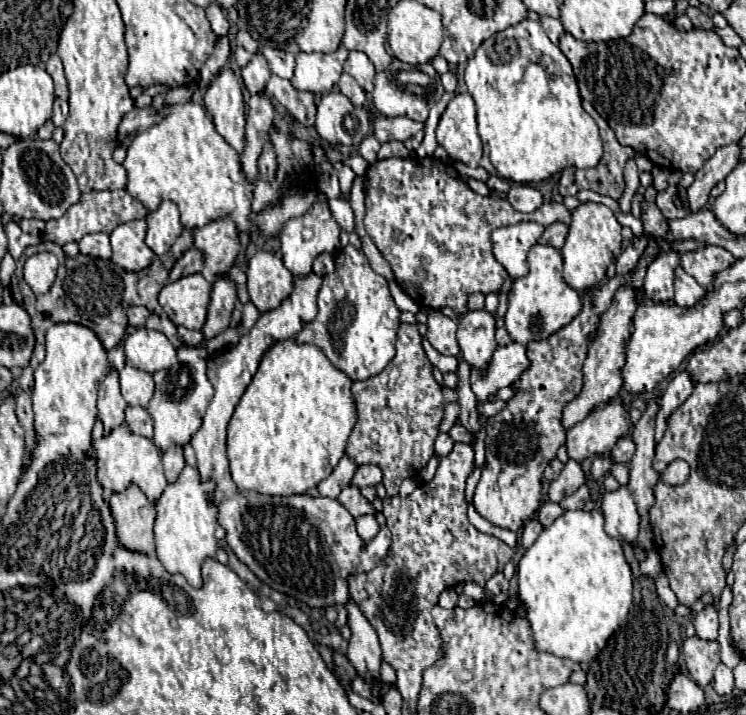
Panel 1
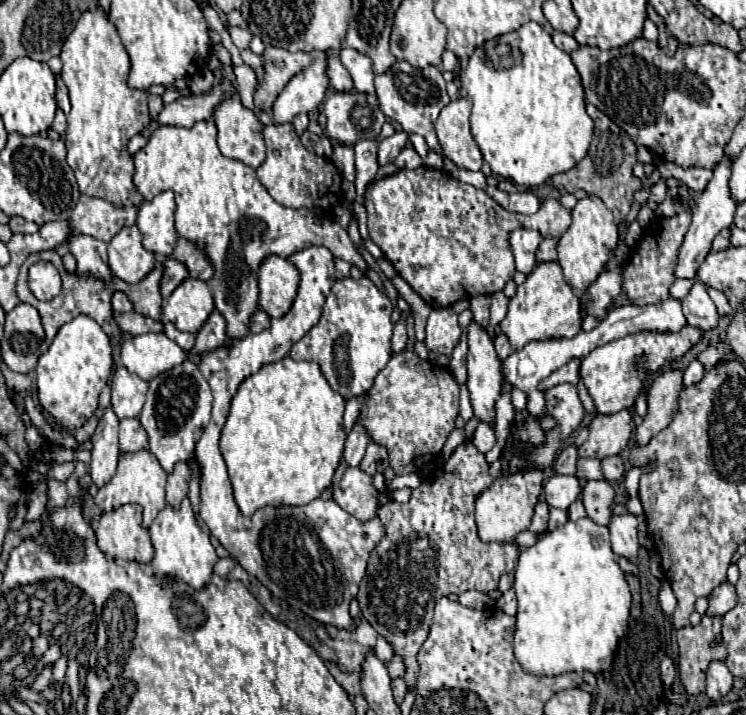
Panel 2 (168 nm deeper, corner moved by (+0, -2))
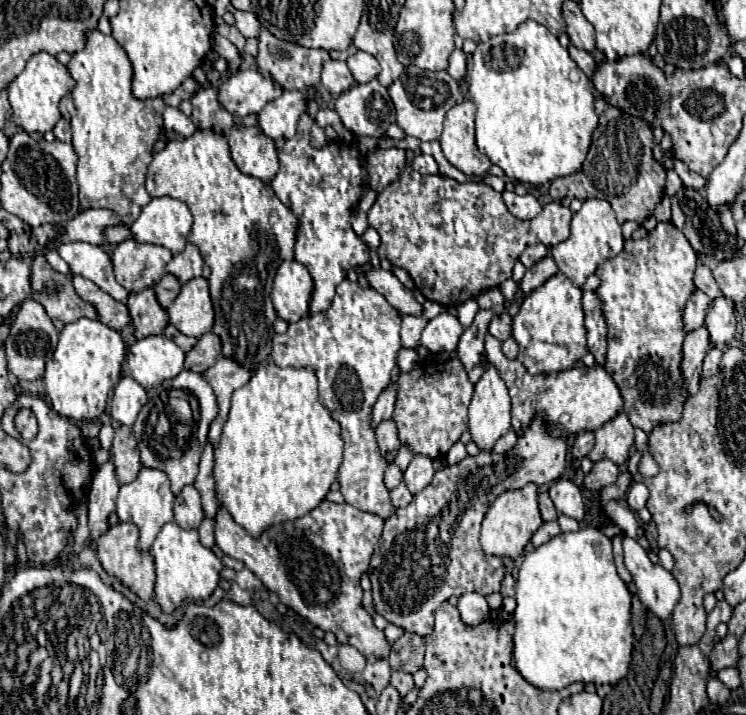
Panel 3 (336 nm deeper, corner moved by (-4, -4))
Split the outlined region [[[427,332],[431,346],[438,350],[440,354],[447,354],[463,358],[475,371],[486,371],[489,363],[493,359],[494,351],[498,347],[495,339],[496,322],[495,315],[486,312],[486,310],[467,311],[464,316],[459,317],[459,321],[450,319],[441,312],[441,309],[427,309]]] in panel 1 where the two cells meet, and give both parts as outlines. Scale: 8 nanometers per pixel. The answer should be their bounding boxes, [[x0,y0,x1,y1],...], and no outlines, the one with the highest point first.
[[427,309,461,357],[457,310,498,371]]

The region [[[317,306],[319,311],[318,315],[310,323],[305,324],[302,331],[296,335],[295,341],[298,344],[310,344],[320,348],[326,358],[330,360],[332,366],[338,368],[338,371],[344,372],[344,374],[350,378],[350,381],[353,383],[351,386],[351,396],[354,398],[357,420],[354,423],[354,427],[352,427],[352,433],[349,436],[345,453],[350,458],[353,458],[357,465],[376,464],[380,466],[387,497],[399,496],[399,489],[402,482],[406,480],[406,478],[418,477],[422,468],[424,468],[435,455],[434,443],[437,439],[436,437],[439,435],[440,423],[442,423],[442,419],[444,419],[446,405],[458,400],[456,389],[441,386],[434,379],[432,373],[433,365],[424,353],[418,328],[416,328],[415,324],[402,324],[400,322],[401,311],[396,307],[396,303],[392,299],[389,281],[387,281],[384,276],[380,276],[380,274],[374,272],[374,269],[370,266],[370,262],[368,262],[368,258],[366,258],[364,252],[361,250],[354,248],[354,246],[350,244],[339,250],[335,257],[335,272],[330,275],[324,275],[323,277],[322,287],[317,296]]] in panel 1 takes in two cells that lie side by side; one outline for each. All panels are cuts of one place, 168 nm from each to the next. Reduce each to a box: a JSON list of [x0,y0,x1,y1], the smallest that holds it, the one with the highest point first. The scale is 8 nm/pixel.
[[296,244,401,383],[345,323,458,497]]

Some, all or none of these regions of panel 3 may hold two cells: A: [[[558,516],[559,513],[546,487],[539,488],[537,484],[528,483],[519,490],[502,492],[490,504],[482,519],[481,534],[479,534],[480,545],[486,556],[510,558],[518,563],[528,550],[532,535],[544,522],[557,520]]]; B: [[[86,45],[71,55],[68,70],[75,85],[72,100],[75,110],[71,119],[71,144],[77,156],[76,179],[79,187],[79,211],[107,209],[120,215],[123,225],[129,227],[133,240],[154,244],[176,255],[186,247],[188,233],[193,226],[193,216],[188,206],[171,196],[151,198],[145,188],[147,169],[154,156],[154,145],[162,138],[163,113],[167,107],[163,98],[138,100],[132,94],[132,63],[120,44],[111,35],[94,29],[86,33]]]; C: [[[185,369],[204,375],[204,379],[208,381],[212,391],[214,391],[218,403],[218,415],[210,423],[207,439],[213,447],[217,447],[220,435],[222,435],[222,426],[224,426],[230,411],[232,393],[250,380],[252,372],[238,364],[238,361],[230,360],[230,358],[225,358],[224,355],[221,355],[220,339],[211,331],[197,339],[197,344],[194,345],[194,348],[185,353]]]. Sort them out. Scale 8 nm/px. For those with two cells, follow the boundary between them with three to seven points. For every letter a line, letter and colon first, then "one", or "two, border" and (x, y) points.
A: two, border (540, 488), (537, 494), (537, 501), (539, 513), (544, 521)
B: two, border (151, 198), (141, 208), (129, 227)
C: two, border (220, 354), (212, 364), (203, 374)

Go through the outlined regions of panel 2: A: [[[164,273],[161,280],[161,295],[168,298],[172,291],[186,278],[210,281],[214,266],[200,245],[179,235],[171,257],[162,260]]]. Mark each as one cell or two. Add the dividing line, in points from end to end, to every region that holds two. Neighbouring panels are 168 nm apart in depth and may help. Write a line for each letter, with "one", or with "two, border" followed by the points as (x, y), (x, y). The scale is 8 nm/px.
A: two, border (170, 257), (178, 259), (184, 264), (190, 276)

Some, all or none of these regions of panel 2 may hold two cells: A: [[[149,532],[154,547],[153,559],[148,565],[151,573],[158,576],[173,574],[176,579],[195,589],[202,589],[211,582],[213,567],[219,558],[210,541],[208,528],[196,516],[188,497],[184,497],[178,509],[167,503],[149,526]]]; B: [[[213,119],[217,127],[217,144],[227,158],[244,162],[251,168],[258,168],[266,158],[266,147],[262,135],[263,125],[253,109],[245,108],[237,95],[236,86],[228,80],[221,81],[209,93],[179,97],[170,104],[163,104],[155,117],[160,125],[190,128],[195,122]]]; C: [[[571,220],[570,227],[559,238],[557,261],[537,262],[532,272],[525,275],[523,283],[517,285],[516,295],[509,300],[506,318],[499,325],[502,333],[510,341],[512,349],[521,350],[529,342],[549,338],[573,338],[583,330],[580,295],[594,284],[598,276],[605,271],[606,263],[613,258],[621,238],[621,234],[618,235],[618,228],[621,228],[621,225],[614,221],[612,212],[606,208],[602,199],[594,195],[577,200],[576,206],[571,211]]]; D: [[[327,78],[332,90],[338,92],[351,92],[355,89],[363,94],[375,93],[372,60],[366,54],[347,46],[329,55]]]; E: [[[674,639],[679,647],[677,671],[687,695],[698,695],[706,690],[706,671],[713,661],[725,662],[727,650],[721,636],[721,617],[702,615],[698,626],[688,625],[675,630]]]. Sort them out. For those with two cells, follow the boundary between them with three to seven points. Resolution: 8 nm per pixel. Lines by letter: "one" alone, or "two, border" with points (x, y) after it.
A: one
B: two, border (237, 96), (224, 97), (213, 108), (211, 114), (213, 118)
C: two, border (557, 260), (563, 279), (580, 294)
D: two, border (337, 53), (343, 67), (352, 80), (354, 88)
E: one

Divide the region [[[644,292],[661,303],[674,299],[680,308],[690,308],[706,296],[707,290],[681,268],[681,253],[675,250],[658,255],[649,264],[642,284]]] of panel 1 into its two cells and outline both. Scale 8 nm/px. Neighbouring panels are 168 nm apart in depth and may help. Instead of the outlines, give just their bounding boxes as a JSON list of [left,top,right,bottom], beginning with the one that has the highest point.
[[642,250,681,303],[673,267,707,308]]

